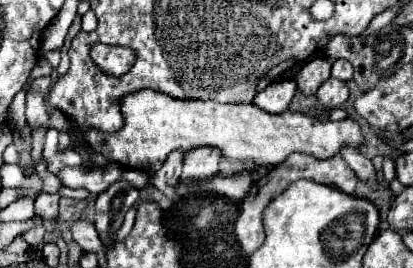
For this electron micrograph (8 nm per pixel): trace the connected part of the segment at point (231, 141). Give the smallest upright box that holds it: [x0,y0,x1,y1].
[86,89,362,175]

